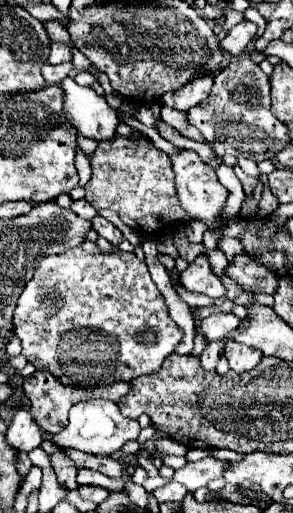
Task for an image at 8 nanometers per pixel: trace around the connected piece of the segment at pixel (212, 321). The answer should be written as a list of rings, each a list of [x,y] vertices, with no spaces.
[[[215,312],[201,322],[201,332],[207,336],[207,340],[217,340],[237,326],[239,318],[233,312]]]

